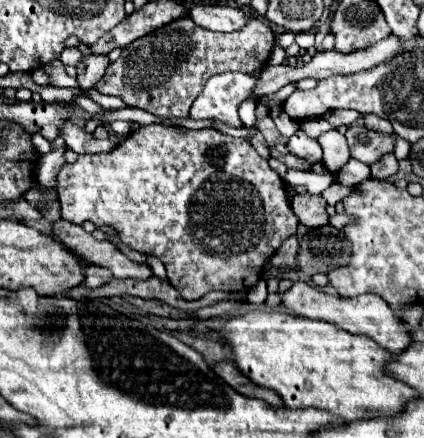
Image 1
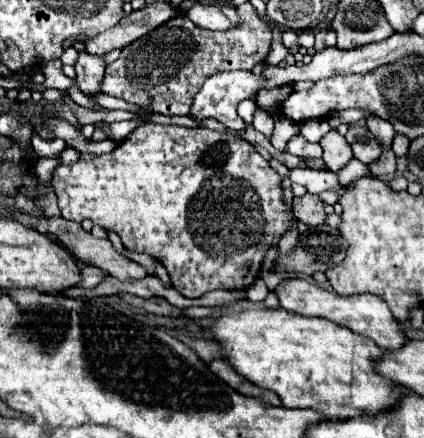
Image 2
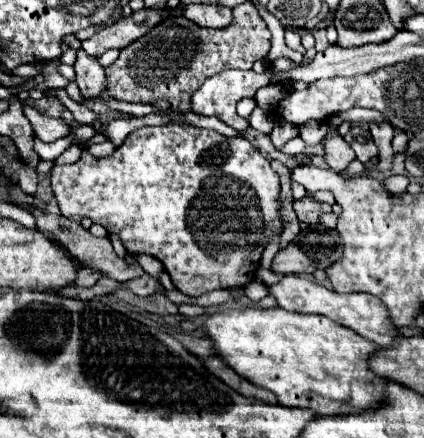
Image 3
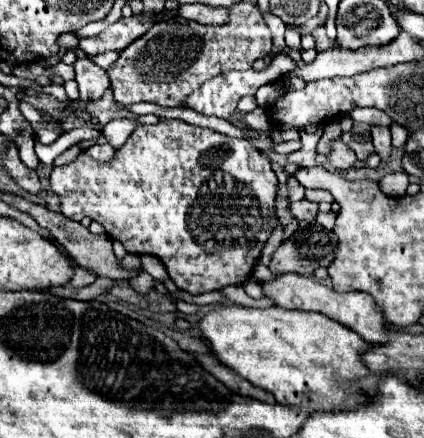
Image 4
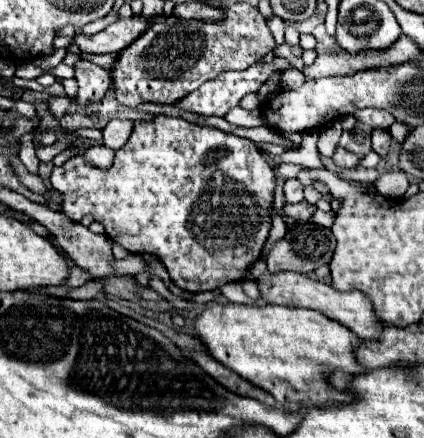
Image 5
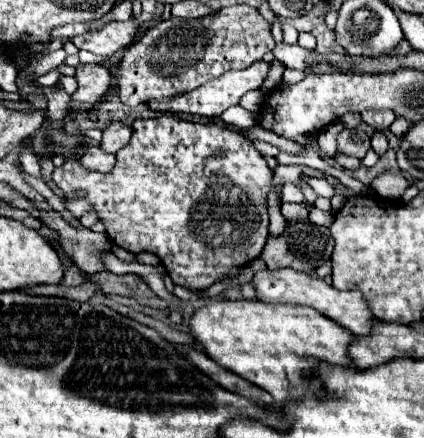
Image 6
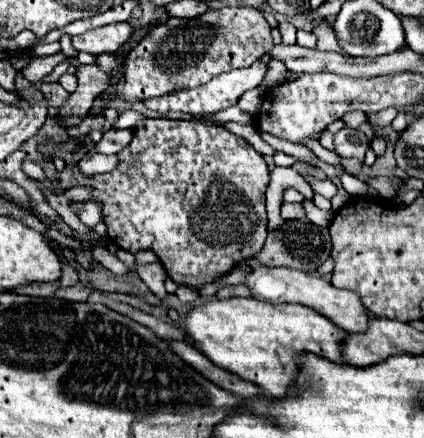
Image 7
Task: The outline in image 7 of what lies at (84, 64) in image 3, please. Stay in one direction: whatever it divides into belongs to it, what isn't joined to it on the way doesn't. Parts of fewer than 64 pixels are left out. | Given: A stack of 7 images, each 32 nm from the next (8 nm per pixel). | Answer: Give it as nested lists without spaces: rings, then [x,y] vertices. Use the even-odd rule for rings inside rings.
[[[98,64],[78,66],[76,78],[78,78],[76,92],[70,94],[68,102],[60,108],[62,126],[80,124],[82,118],[90,112],[94,100],[100,94],[104,94],[108,90],[108,86],[110,86],[110,76]]]

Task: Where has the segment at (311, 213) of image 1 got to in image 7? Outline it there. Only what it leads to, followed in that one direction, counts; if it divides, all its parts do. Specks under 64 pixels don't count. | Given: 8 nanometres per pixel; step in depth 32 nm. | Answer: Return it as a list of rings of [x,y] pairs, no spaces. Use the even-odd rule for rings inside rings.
[[[282,204],[282,218],[286,218],[286,220],[300,220],[300,218],[304,218],[306,216],[306,212],[304,212],[304,208],[302,208],[302,204]]]

